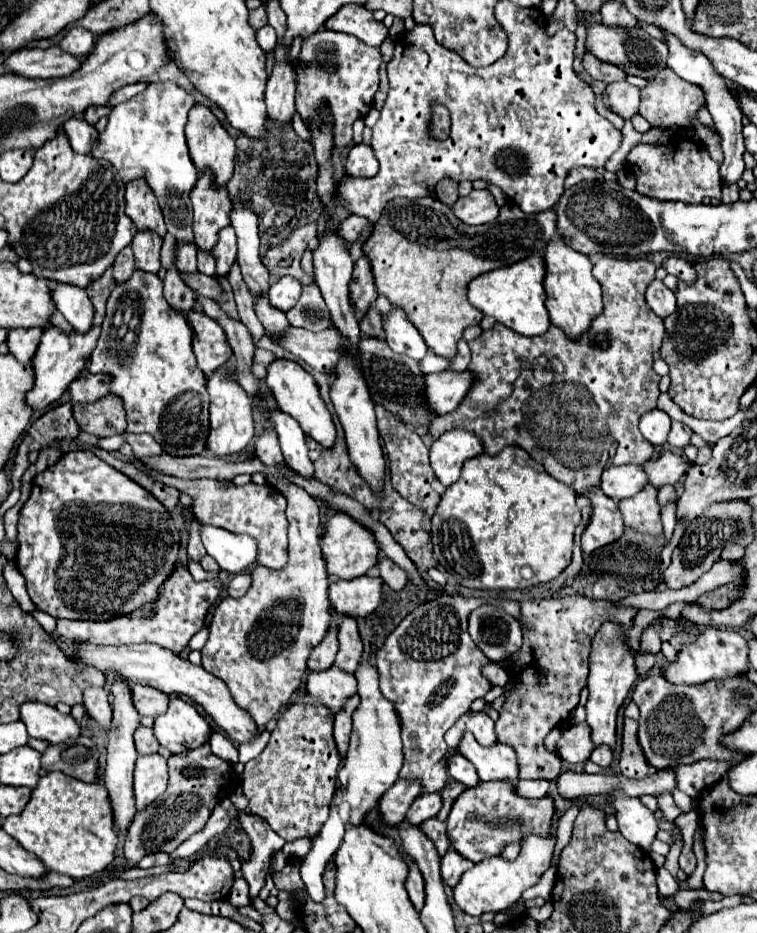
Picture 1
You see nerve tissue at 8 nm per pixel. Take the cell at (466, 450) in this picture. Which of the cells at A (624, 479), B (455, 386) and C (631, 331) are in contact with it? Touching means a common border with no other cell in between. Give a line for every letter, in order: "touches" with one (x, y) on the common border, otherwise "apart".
A: apart
B: apart
C: touches (465, 431)

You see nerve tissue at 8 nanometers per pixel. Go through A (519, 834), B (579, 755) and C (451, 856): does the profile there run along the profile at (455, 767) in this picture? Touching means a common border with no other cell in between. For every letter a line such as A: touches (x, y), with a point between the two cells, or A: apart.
A: touches (474, 785)
B: apart
C: apart

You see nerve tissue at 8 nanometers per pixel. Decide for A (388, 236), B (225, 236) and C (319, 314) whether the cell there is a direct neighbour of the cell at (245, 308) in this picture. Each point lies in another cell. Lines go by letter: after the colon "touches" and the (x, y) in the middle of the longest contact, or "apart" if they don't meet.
A: apart
B: touches (230, 267)
C: apart

